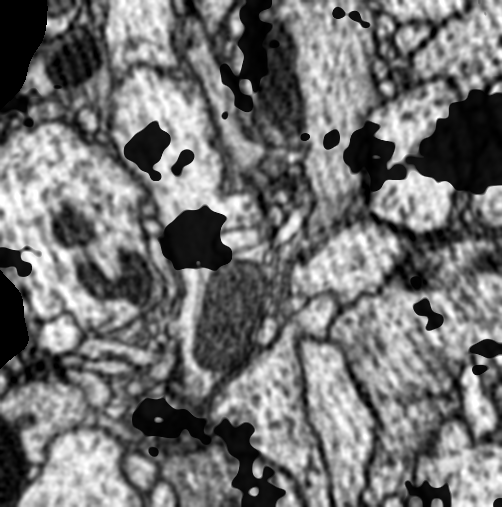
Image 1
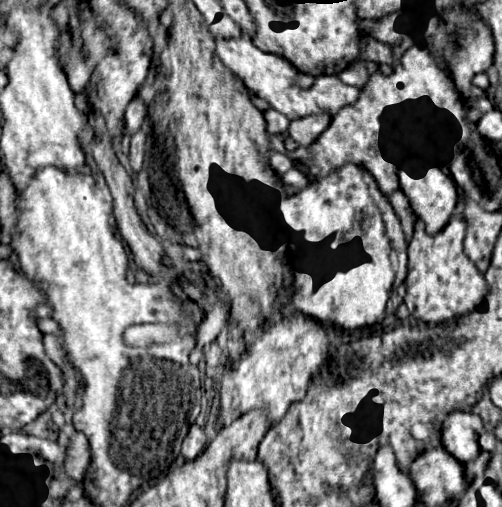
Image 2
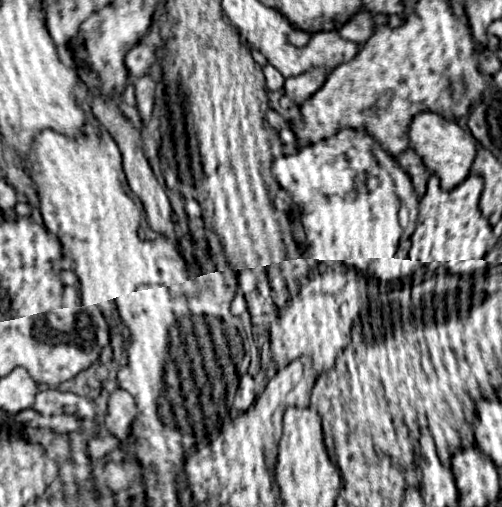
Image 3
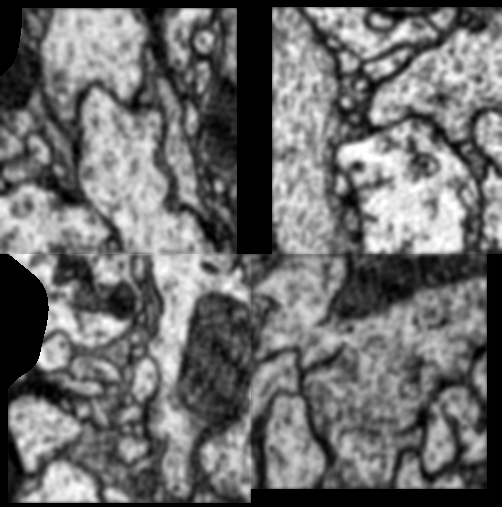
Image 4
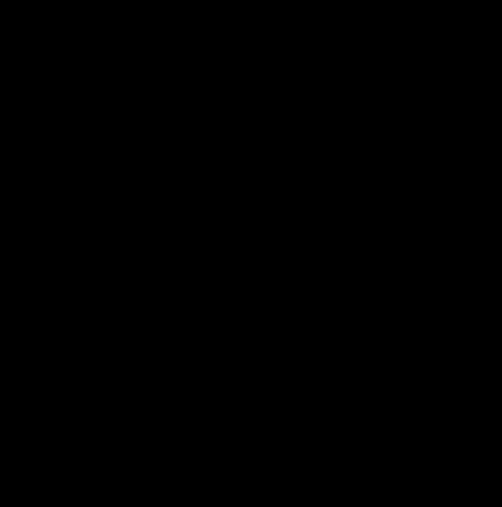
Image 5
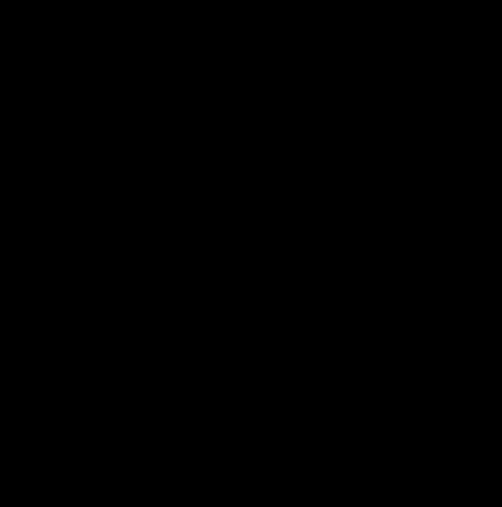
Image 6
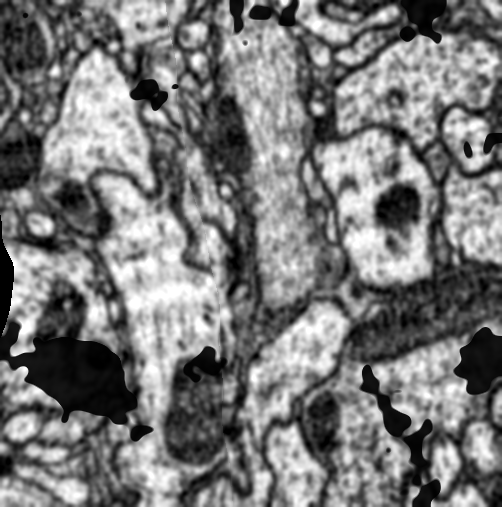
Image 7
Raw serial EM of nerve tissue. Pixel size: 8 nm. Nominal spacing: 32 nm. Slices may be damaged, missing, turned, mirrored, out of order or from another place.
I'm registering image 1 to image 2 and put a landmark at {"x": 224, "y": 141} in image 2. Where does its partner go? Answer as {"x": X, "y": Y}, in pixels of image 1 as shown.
{"x": 339, "y": 41}

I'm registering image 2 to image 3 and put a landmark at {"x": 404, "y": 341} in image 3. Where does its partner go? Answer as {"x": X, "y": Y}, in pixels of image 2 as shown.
{"x": 375, "y": 381}

